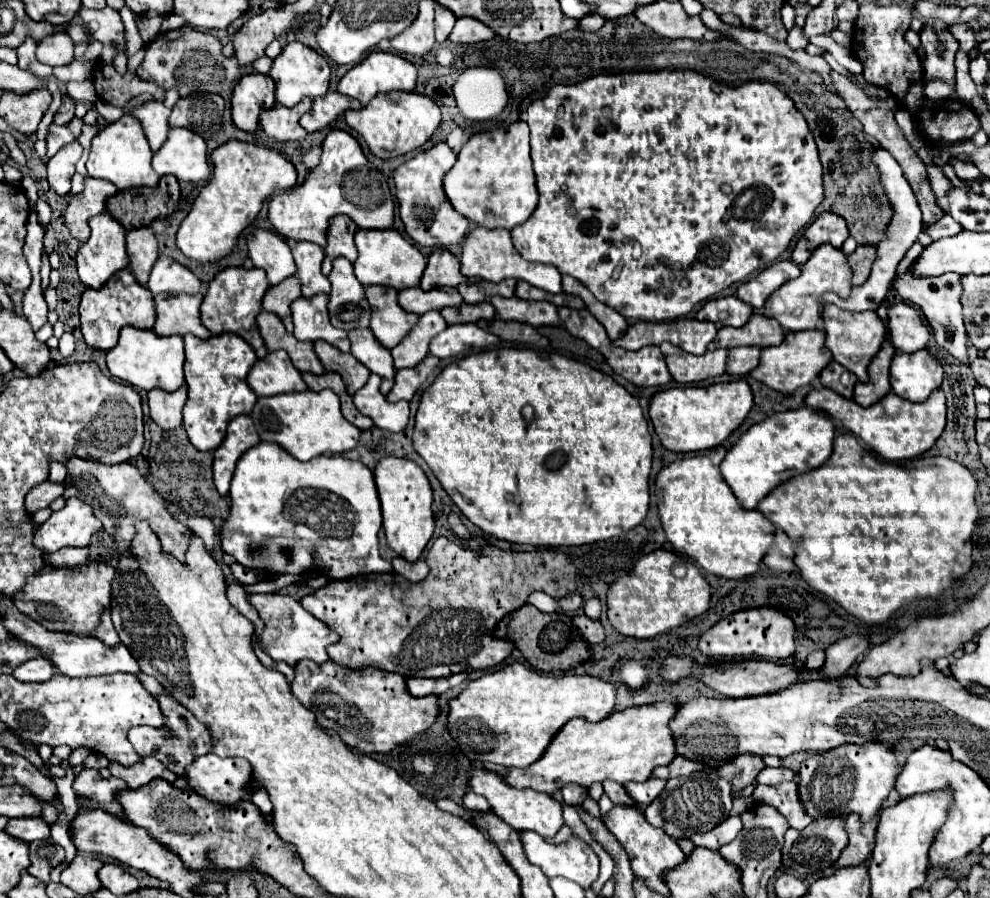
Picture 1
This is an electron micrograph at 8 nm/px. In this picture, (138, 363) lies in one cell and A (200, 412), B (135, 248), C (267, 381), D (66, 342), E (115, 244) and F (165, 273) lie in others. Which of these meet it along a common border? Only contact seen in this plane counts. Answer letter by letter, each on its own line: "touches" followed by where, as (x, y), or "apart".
A: touches (184, 360)
B: apart
C: apart
D: apart
E: apart
F: apart

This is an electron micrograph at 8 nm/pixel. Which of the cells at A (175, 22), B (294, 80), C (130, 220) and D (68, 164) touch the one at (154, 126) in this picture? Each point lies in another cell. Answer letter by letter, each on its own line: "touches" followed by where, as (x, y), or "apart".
A: apart
B: apart
C: apart
D: apart

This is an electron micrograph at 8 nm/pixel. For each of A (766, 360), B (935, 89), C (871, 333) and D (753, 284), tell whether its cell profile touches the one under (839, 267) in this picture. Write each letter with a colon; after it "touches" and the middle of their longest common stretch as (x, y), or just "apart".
A: touches (804, 329)
B: apart
C: touches (820, 315)
D: touches (780, 286)

